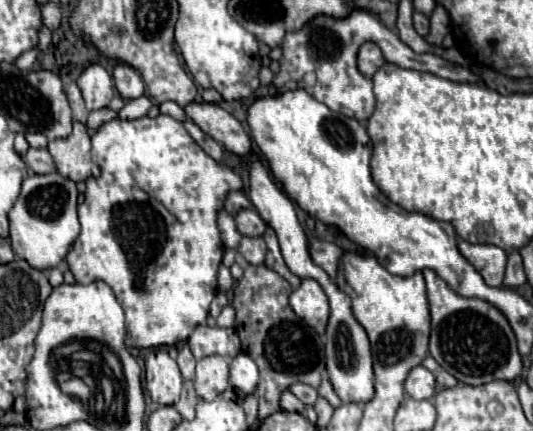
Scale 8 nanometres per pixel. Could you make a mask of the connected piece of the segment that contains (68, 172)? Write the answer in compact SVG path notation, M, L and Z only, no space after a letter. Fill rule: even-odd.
M73 122L73 132L67 138L51 140L49 152L55 160L57 172L75 182L87 180L89 176L97 178L101 174L101 168L91 156L91 138L81 122Z

